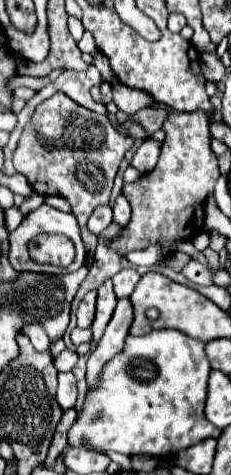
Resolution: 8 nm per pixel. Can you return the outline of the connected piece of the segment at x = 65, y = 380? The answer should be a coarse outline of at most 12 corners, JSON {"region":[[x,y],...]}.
{"region":[[59,372],[57,402],[75,408],[77,386],[71,372]]}

